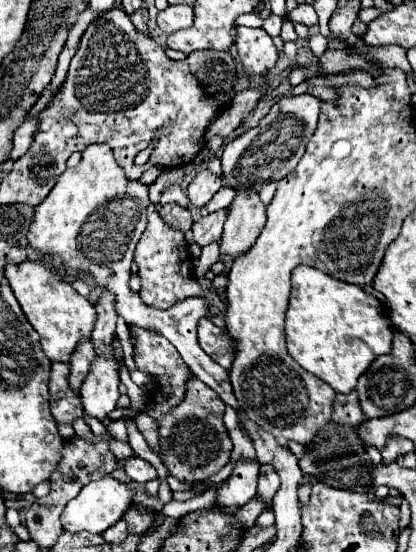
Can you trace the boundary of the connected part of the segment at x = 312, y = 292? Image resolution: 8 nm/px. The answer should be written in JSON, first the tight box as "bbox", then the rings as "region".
{"bbox":[285,265,393,393],"region":[[[309,265],[295,267],[291,281],[293,281],[293,291],[285,315],[285,333],[287,333],[287,347],[291,357],[303,369],[313,373],[321,381],[329,383],[337,393],[353,391],[359,375],[363,375],[363,371],[375,361],[375,357],[391,351],[393,329],[391,329],[391,321],[387,319],[383,303],[377,297],[365,293],[361,287],[343,283]]]}

